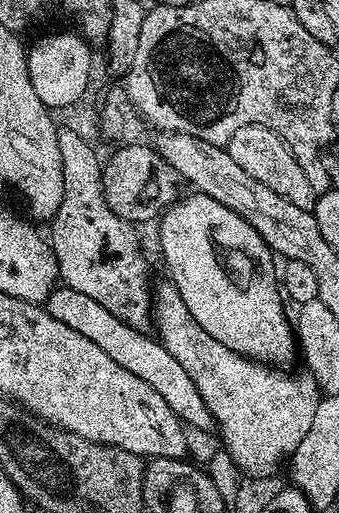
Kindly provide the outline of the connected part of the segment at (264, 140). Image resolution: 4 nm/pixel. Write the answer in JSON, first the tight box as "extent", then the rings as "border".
{"extent":[226,125,317,210],"border":[[[261,125],[238,127],[238,131],[230,135],[226,148],[230,159],[234,159],[234,163],[238,163],[242,171],[246,171],[246,175],[258,179],[258,183],[262,183],[265,187],[270,187],[270,191],[278,191],[278,195],[282,195],[282,199],[290,199],[294,207],[315,210],[317,187],[313,181],[306,179],[306,171],[298,167],[298,159],[294,159],[290,147],[277,133],[270,131],[270,127]]]}

